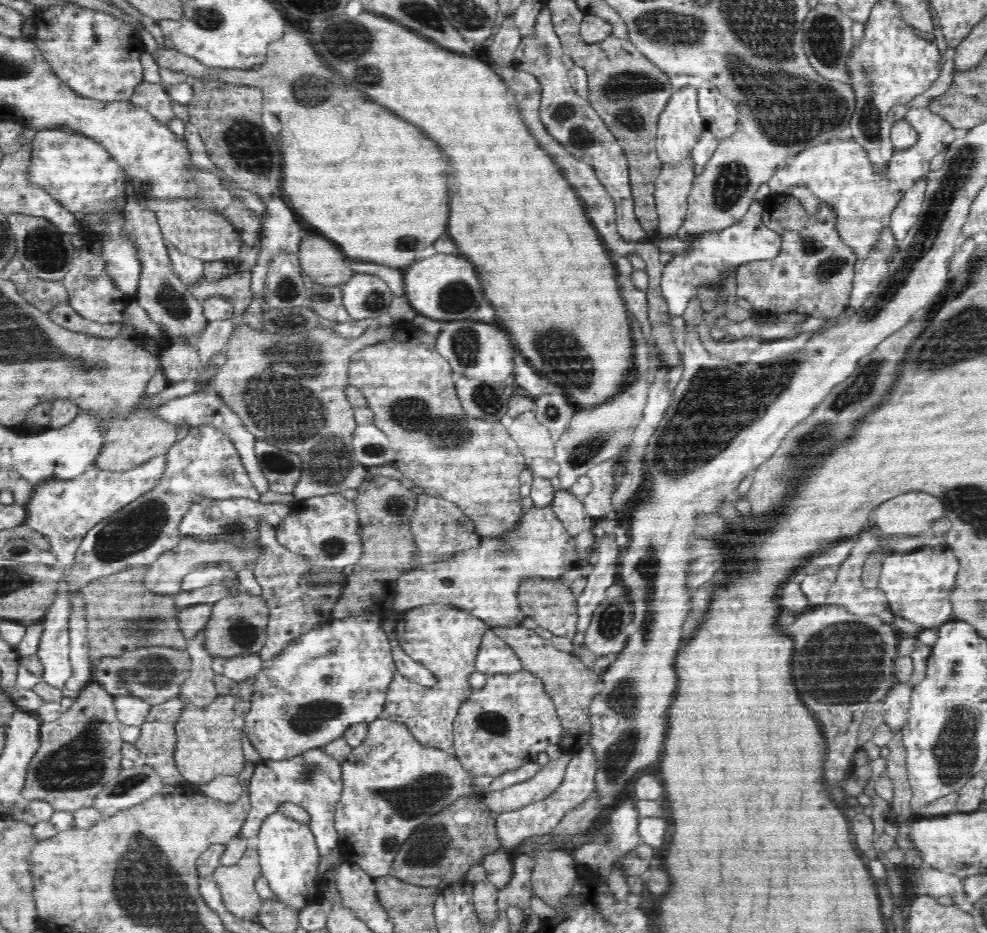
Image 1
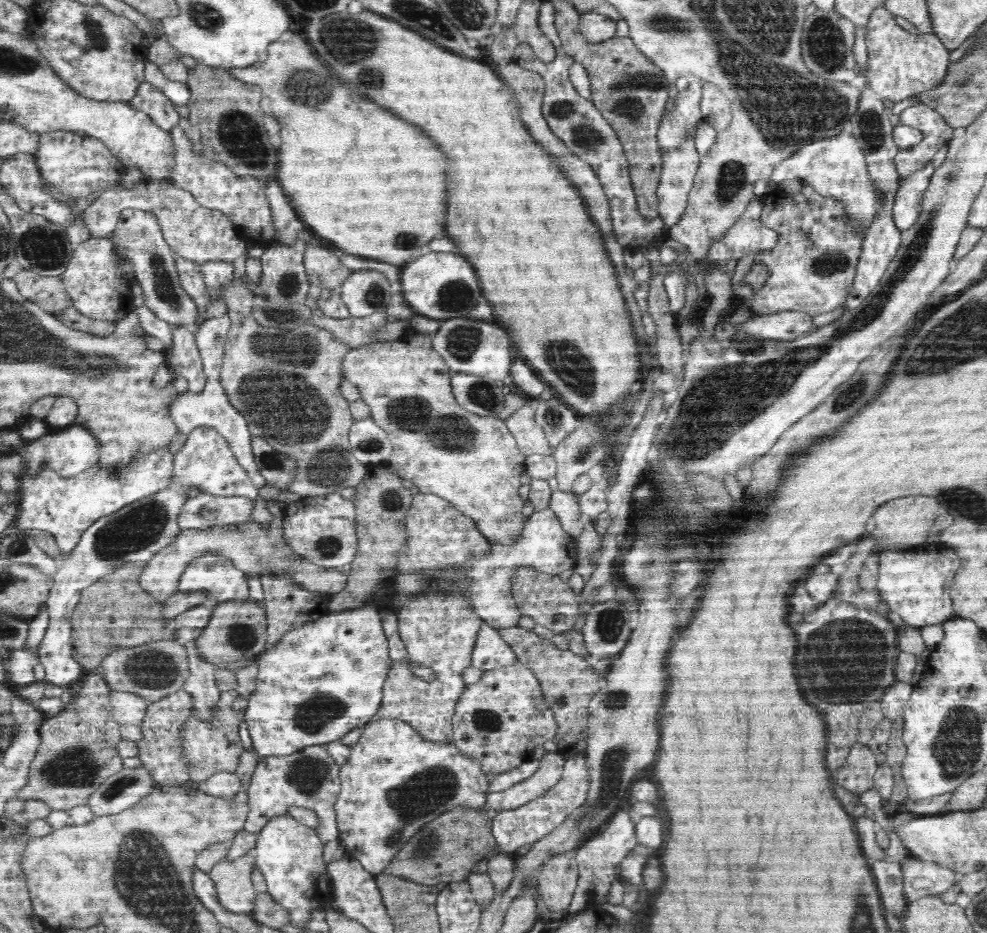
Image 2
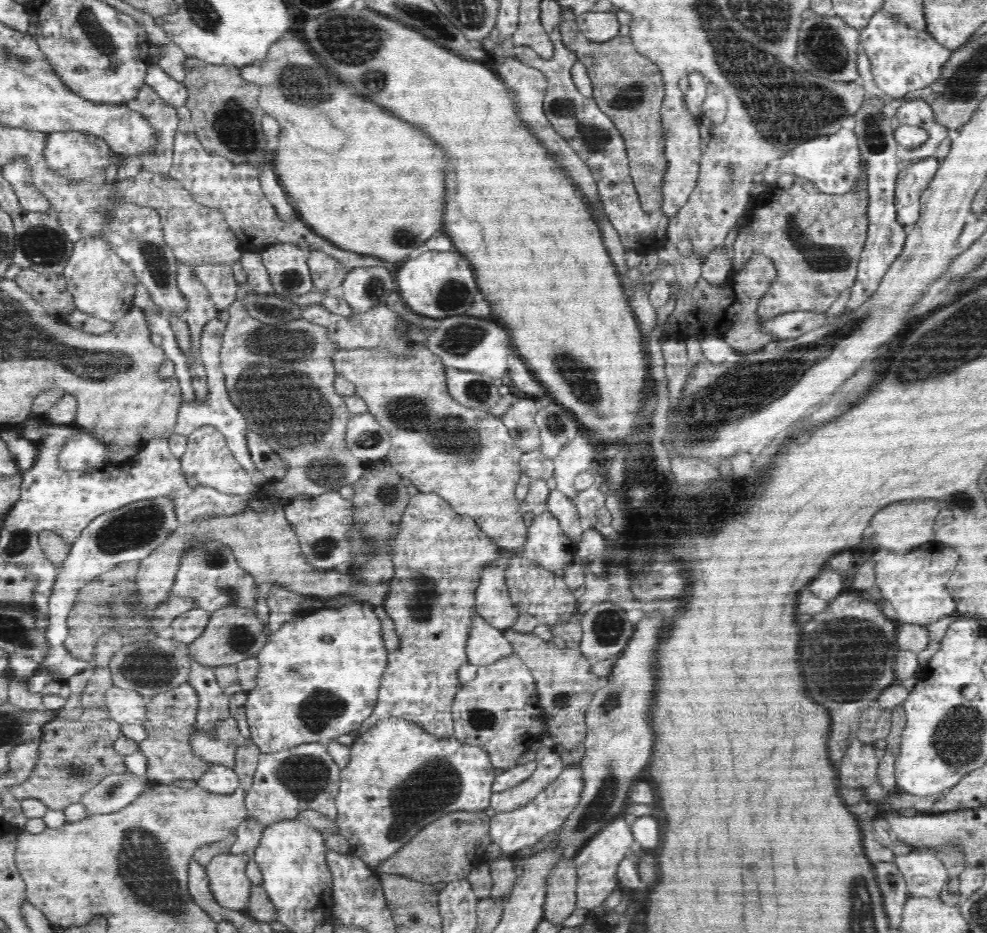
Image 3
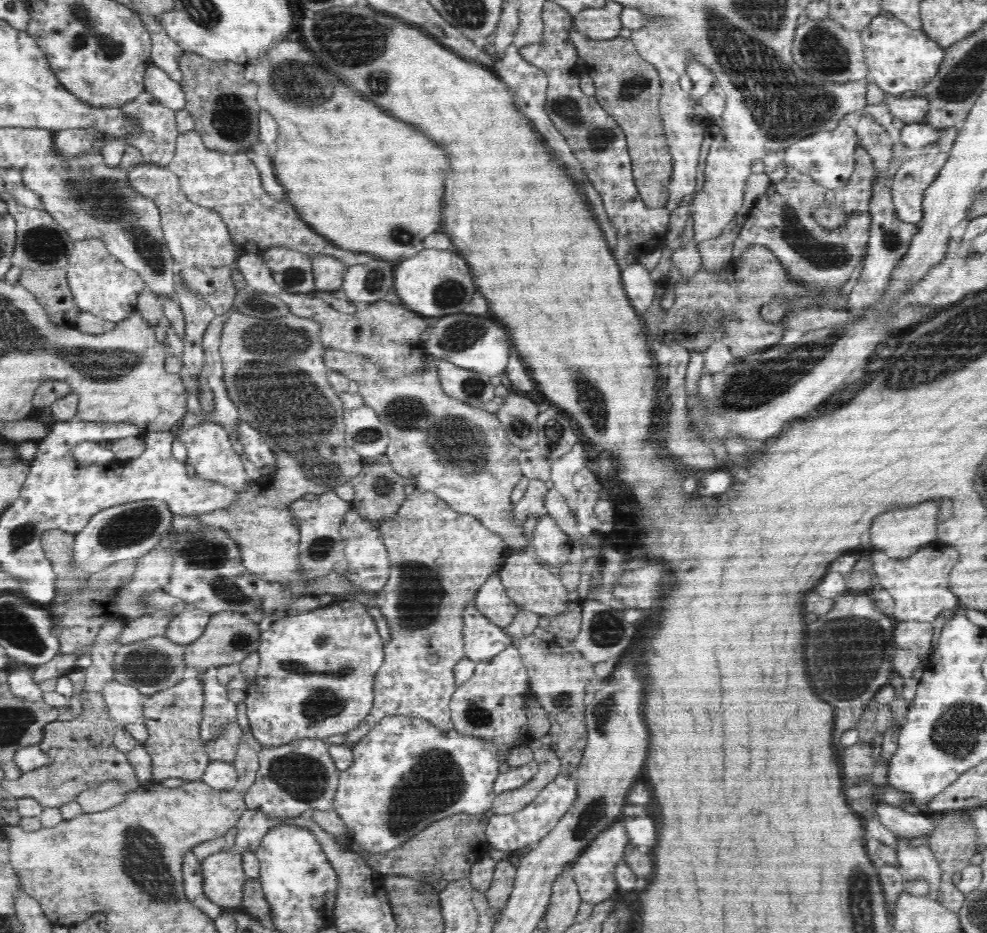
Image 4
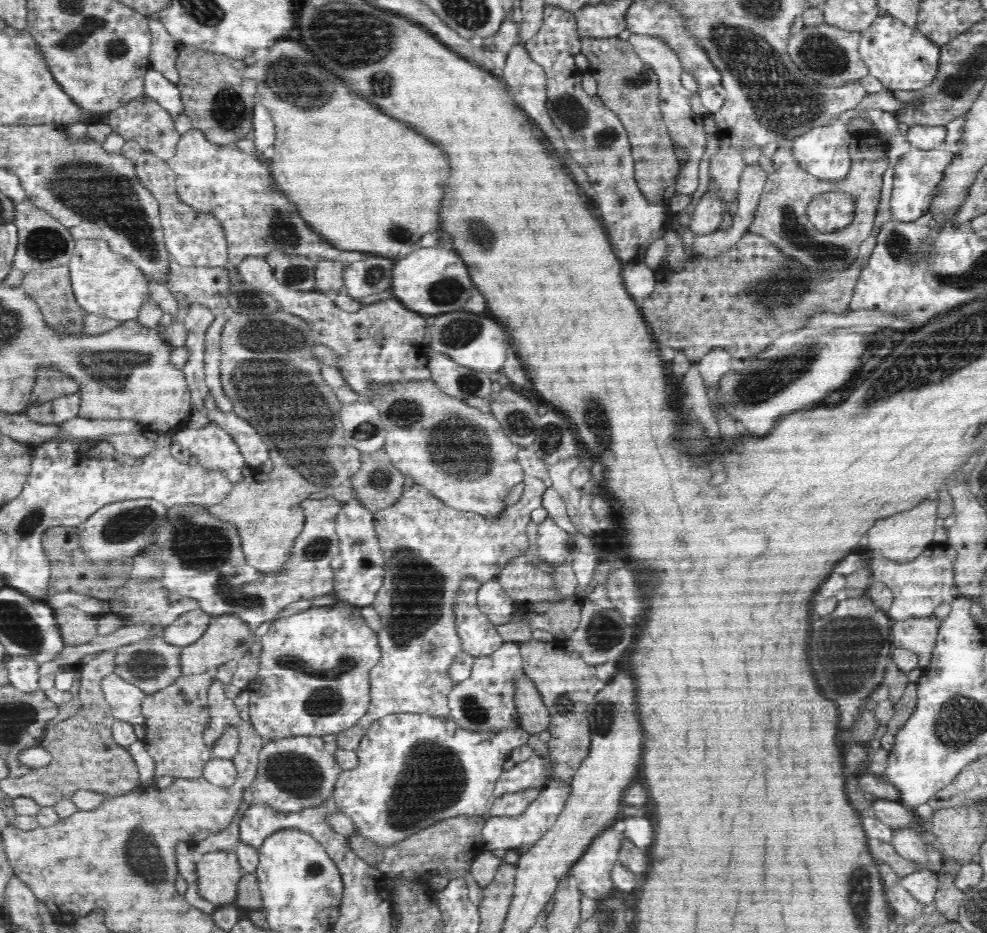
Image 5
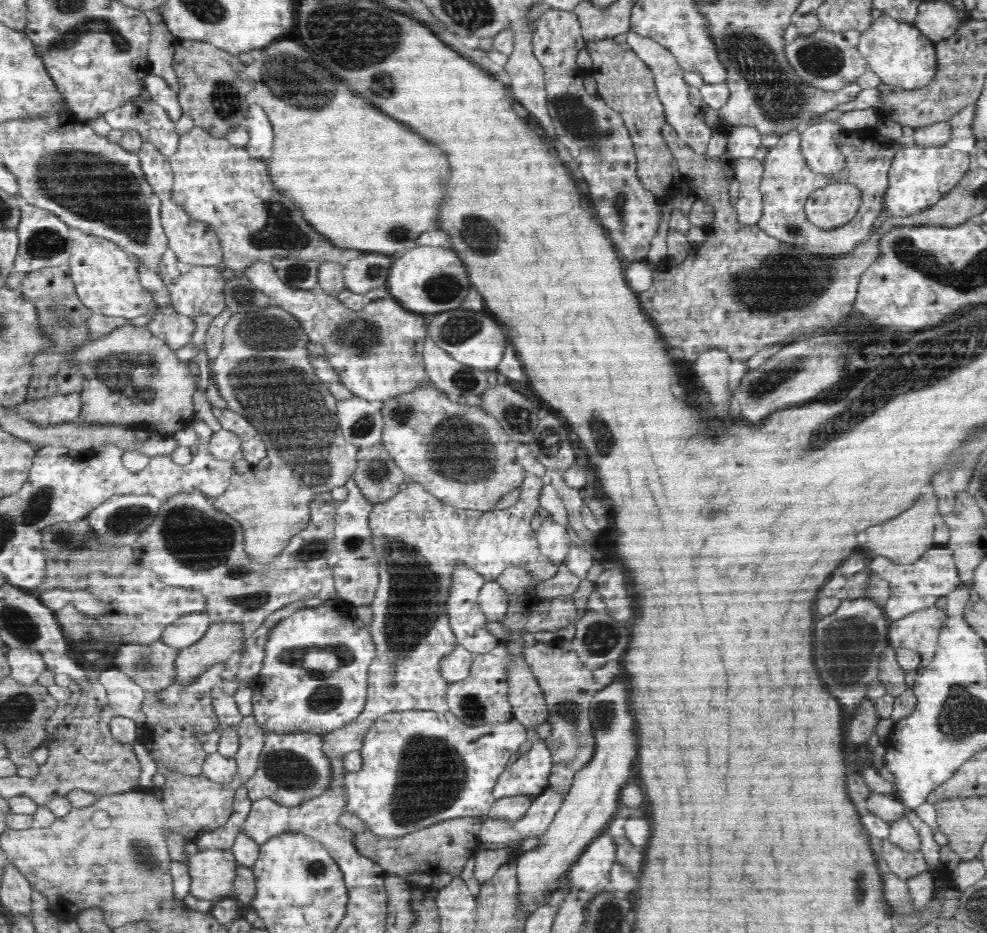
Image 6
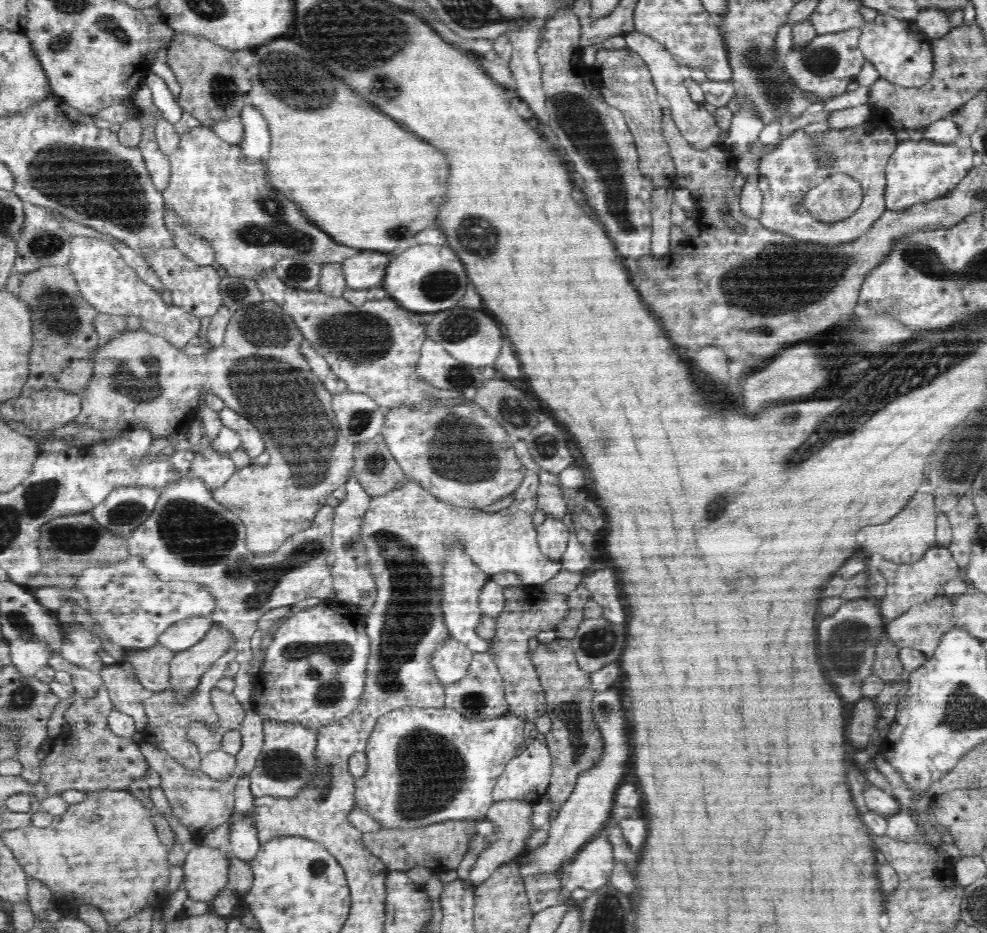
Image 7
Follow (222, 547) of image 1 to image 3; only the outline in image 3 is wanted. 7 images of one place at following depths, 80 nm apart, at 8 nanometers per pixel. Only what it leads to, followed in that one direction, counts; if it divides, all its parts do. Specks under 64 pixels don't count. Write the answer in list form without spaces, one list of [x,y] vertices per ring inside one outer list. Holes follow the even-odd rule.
[[[240,298],[234,299],[226,311],[229,313],[228,327],[220,352],[225,388],[231,402],[244,415],[249,430],[262,436],[268,446],[284,458],[288,472],[282,480],[266,481],[269,486],[266,493],[264,484],[257,488],[256,498],[264,504],[264,510],[260,512],[246,506],[244,512],[234,516],[181,523],[166,538],[166,542],[140,564],[136,586],[140,588],[142,604],[134,604],[136,610],[154,610],[160,602],[164,602],[172,590],[172,582],[186,550],[190,550],[194,542],[208,540],[227,545],[240,568],[247,570],[260,584],[280,583],[292,592],[308,596],[332,598],[350,595],[366,604],[380,606],[388,594],[388,584],[366,585],[350,574],[341,574],[336,570],[320,571],[309,565],[283,510],[298,494],[319,497],[360,480],[364,474],[360,460],[352,456],[348,442],[344,442],[350,413],[344,398],[336,393],[334,386],[337,372],[333,357],[339,348],[330,342],[324,328],[304,318],[278,325],[264,324],[250,316],[246,303]]]

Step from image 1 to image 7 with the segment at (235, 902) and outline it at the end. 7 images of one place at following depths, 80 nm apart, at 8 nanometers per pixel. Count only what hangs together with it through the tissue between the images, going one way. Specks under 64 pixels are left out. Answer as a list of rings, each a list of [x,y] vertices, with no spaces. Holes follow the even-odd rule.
[[[196,845],[183,863],[187,896],[209,904],[228,885],[230,863],[226,849]]]

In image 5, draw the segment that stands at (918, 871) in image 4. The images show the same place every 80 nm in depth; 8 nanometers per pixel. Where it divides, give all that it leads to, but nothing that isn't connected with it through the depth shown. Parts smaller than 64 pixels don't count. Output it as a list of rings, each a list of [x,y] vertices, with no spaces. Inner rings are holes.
[[[896,828],[894,829],[891,843],[895,850],[904,857],[904,860],[915,862],[918,871],[928,871],[928,845],[922,842],[920,835],[914,828]]]

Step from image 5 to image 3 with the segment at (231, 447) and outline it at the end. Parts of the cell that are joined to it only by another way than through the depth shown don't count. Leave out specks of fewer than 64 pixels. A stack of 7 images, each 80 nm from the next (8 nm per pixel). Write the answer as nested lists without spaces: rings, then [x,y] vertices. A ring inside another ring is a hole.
[[[206,425],[188,434],[186,450],[179,457],[184,476],[193,476],[201,484],[215,487],[216,490],[226,494],[245,495],[248,500],[256,498],[257,487],[252,477],[236,461],[228,448],[225,436],[216,427]]]

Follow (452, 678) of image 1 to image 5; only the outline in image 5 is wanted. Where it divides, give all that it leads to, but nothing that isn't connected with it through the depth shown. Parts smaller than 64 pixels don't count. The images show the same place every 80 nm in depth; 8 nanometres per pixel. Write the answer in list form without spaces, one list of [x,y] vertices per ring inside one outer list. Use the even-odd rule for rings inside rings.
[[[525,475],[524,480],[525,488],[521,499],[516,502],[516,504],[509,506],[505,509],[500,516],[496,516],[496,518],[490,518],[488,520],[486,517],[476,514],[473,512],[464,512],[460,510],[456,510],[446,503],[442,502],[439,498],[436,498],[433,494],[430,494],[428,489],[425,489],[420,484],[413,484],[410,487],[410,490],[403,491],[402,496],[400,496],[400,500],[396,500],[396,504],[392,504],[392,506],[388,506],[388,508],[384,508],[384,510],[378,510],[378,512],[374,512],[374,528],[376,531],[376,536],[378,537],[378,541],[380,541],[380,550],[382,551],[382,556],[384,557],[384,582],[380,587],[380,590],[376,593],[373,608],[378,611],[378,615],[380,615],[380,621],[382,621],[382,630],[376,631],[376,637],[378,637],[378,644],[380,645],[380,660],[376,663],[376,666],[370,670],[370,704],[368,706],[368,710],[366,714],[360,718],[358,722],[352,728],[348,728],[346,730],[342,730],[336,734],[336,744],[337,747],[344,750],[353,750],[355,751],[360,744],[360,741],[364,738],[364,736],[368,733],[368,730],[371,728],[374,722],[377,722],[384,716],[388,716],[390,714],[396,713],[410,713],[410,714],[430,714],[432,716],[447,718],[450,714],[450,707],[447,703],[448,694],[450,694],[450,690],[456,684],[448,675],[448,668],[452,662],[454,662],[454,658],[456,658],[457,654],[460,654],[462,650],[462,641],[458,636],[458,631],[456,630],[456,617],[454,617],[454,610],[456,605],[456,598],[458,598],[458,590],[460,590],[460,584],[462,584],[462,580],[464,578],[468,578],[468,576],[474,576],[478,582],[488,582],[490,578],[494,578],[494,576],[498,576],[500,574],[500,570],[510,562],[513,558],[519,556],[526,556],[530,561],[532,561],[532,565],[534,567],[538,567],[538,569],[546,570],[546,572],[553,574],[552,567],[556,566],[554,563],[546,563],[542,557],[536,558],[533,557],[528,549],[528,535],[526,535],[526,526],[528,526],[528,522],[530,522],[530,513],[532,510],[536,510],[536,508],[542,508],[542,496],[547,487],[544,485],[543,481],[539,478],[534,478],[528,475]]]

